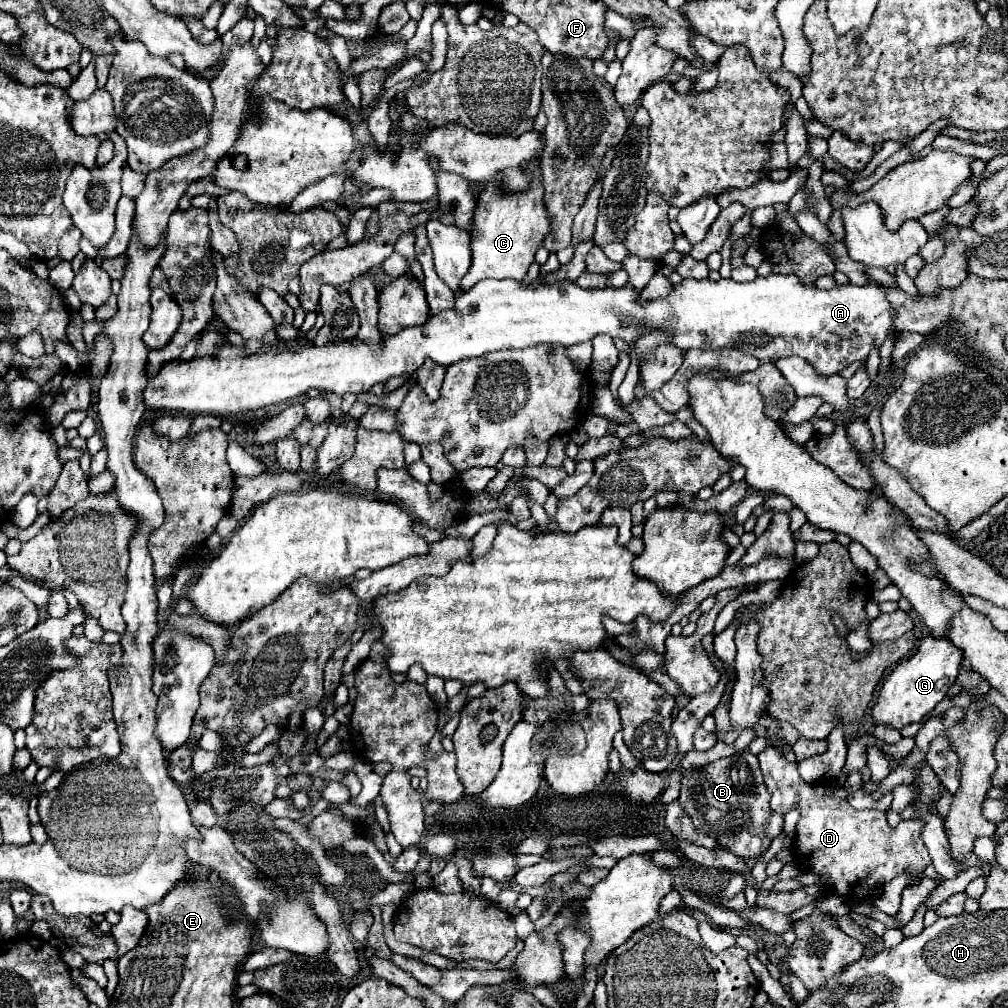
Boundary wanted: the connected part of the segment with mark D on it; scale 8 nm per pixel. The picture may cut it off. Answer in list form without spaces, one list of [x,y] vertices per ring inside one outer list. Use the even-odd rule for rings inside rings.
[[[767,749],[759,755],[761,771],[763,771],[763,781],[771,793],[771,809],[777,813],[787,813],[793,809],[793,805],[799,805],[801,809],[801,819],[797,823],[797,837],[795,837],[795,849],[793,853],[801,853],[801,865],[813,873],[821,875],[831,875],[831,887],[835,887],[835,893],[841,897],[851,897],[863,899],[867,897],[869,891],[881,887],[883,883],[895,879],[903,871],[917,873],[917,877],[923,877],[923,869],[931,863],[929,853],[921,841],[921,829],[923,823],[919,821],[901,821],[895,829],[887,825],[887,817],[883,811],[869,809],[869,811],[857,811],[853,809],[847,801],[839,801],[833,791],[835,787],[829,783],[805,783],[799,777],[797,763],[787,763],[777,749]]]

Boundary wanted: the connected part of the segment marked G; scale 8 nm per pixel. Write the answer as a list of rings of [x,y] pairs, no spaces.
[[[927,635],[919,641],[917,651],[901,661],[891,675],[885,679],[877,703],[871,711],[875,723],[889,723],[897,729],[905,727],[907,723],[921,723],[921,719],[935,709],[937,703],[941,703],[947,695],[947,689],[953,685],[953,681],[959,675],[959,665],[963,661],[963,651],[955,647],[947,637],[933,637]]]

